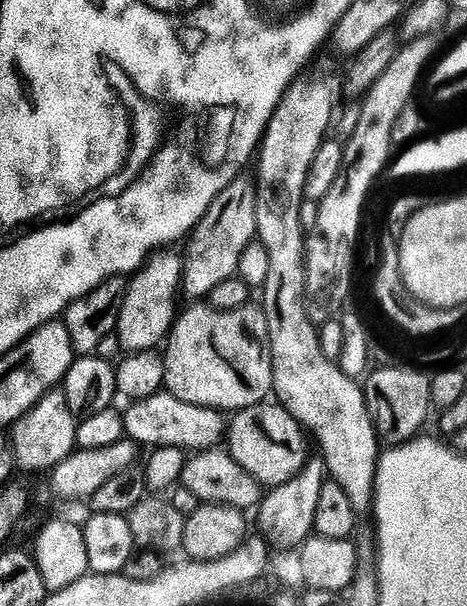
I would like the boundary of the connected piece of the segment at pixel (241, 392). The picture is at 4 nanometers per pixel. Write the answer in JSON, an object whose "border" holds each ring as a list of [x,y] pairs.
{"border":[[[193,304],[190,310],[178,313],[164,343],[163,367],[165,378],[163,386],[173,386],[181,399],[185,394],[193,394],[193,408],[199,402],[213,402],[213,412],[221,412],[225,406],[241,406],[245,412],[252,411],[265,397],[270,397],[273,388],[272,367],[269,365],[264,345],[237,319],[233,312],[222,312],[208,304]]]}

